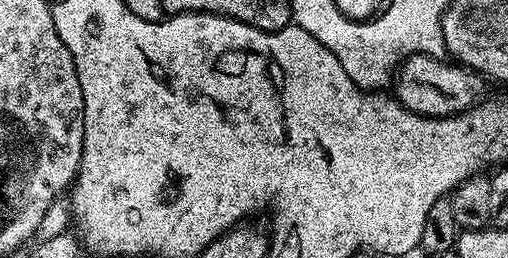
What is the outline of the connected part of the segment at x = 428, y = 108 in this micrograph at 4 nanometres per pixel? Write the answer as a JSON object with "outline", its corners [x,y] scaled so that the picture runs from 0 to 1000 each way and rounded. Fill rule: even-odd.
{"outline":[[[858,217],[799,221],[781,267],[780,306],[774,314],[774,326],[778,322],[772,345],[774,368],[803,426],[825,434],[831,450],[900,450],[906,434],[919,434],[959,368],[959,314],[943,283],[900,240],[884,240],[886,248],[880,240],[884,240],[880,229]]]}

